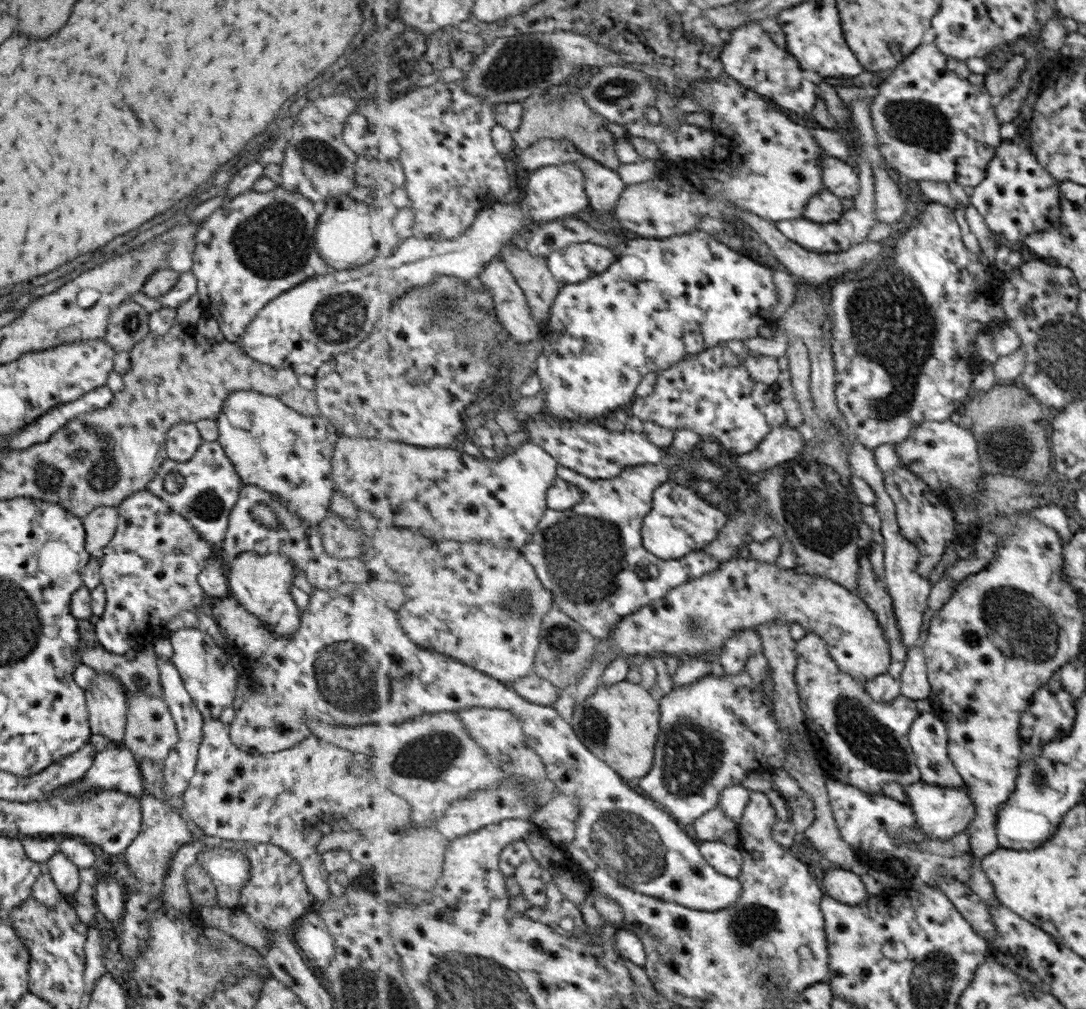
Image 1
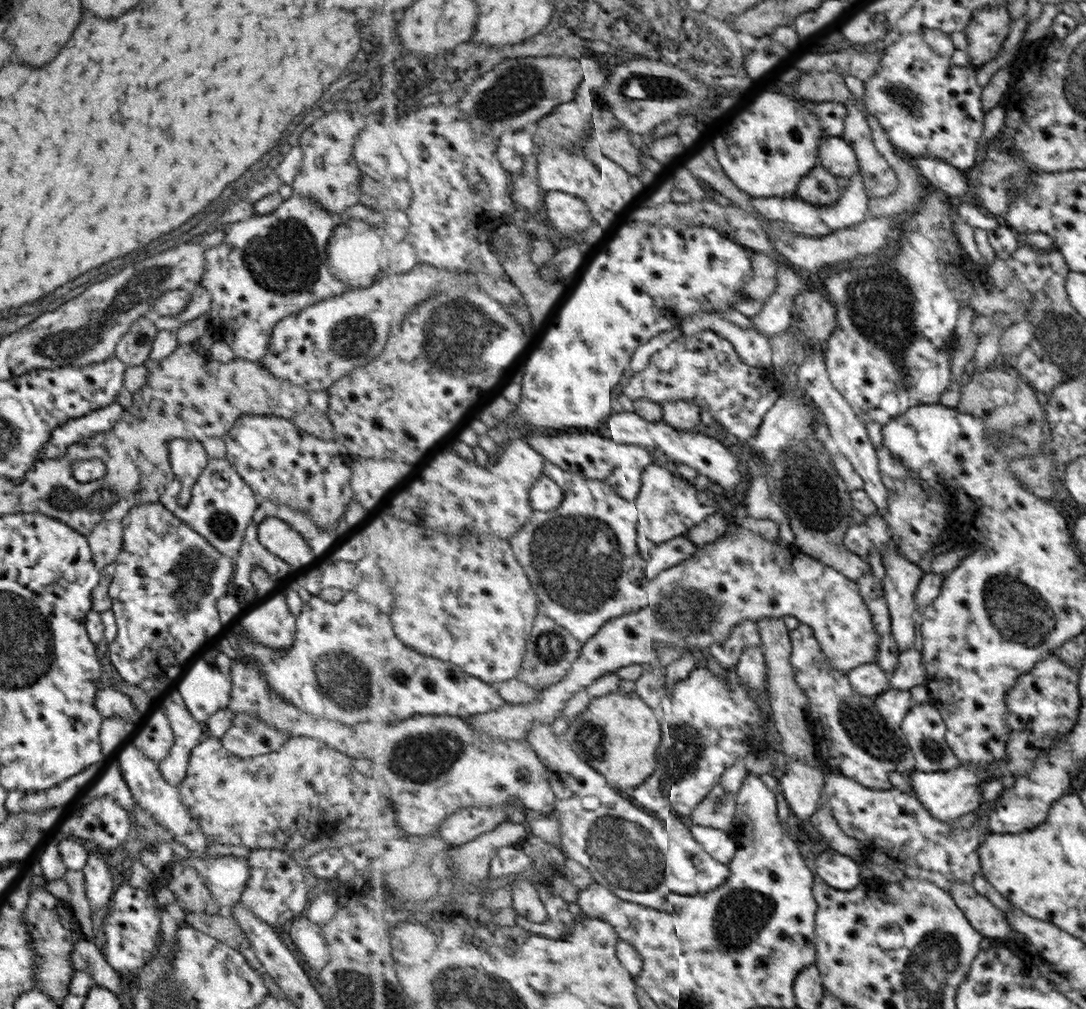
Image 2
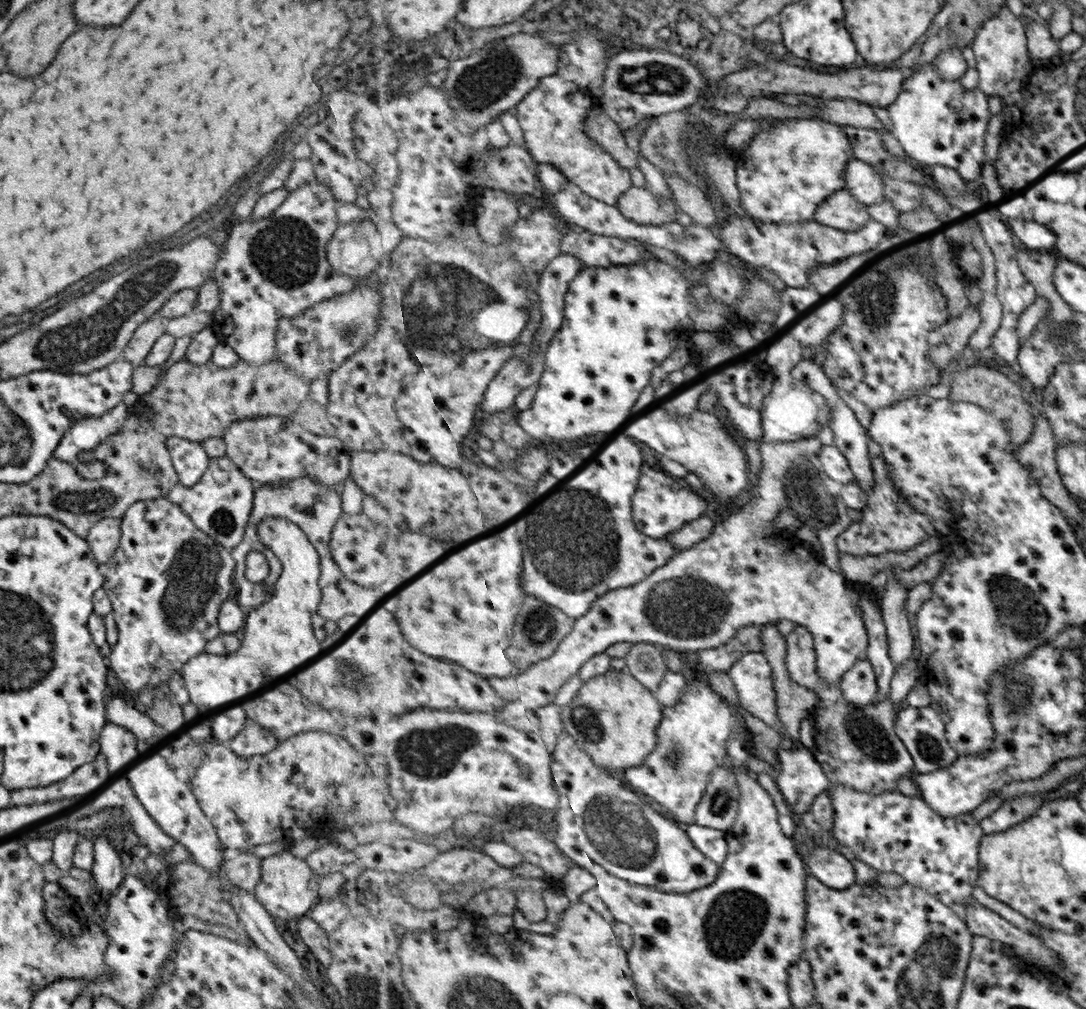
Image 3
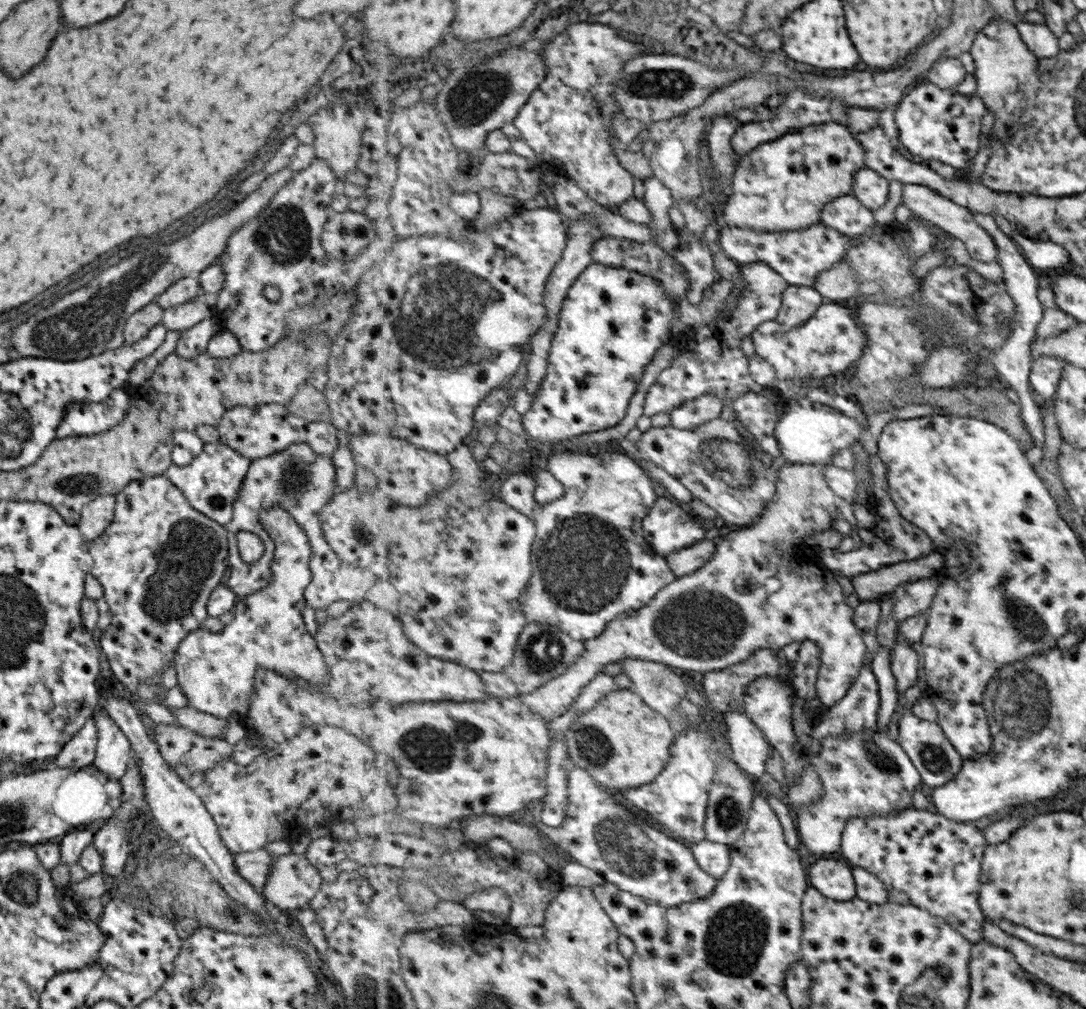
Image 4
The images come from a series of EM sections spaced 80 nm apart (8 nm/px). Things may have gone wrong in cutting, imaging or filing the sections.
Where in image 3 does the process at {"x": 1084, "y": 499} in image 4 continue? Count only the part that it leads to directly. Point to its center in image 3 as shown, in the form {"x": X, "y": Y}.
{"x": 1072, "y": 461}

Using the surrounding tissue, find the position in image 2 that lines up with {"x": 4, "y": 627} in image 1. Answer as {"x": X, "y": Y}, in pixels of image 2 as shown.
{"x": 13, "y": 646}

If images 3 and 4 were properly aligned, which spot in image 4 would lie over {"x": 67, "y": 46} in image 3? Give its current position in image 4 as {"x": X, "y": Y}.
{"x": 62, "y": 34}

